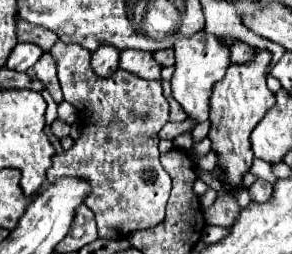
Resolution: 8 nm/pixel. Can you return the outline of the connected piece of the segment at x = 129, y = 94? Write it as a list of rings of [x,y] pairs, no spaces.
[[[57,40],[49,54],[57,60],[57,76],[63,98],[77,110],[81,136],[67,152],[53,156],[53,164],[47,170],[47,180],[53,182],[59,176],[81,176],[91,182],[91,194],[85,204],[95,214],[99,238],[125,238],[131,230],[157,226],[165,218],[165,204],[171,190],[171,178],[159,162],[159,130],[169,118],[169,104],[163,98],[161,82],[143,80],[125,70],[117,70],[111,78],[99,78],[91,70],[91,54],[79,44],[65,44]]]

